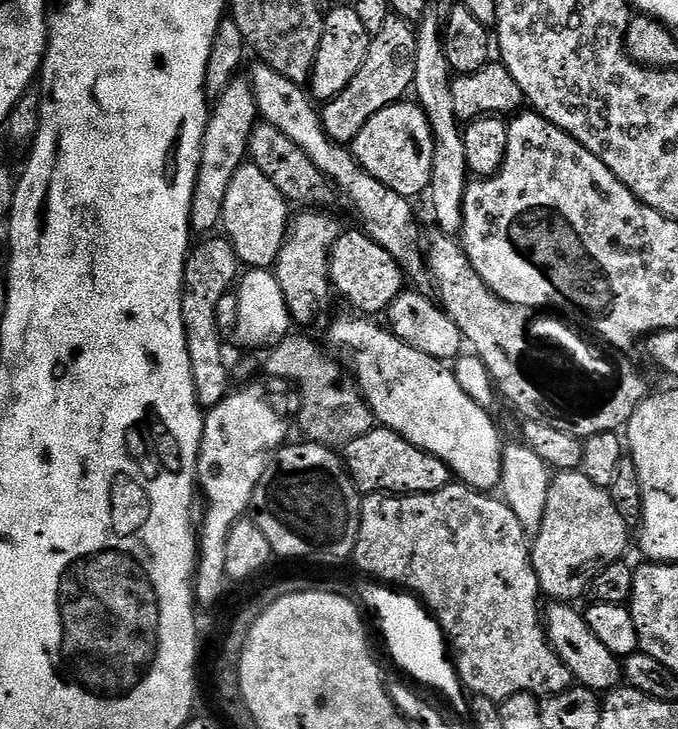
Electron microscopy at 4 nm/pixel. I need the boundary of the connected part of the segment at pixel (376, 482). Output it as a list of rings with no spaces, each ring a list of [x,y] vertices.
[[[374,426],[362,438],[344,445],[344,466],[361,493],[373,492],[433,492],[453,483],[452,471],[436,456],[423,452],[418,446],[406,442],[394,430]]]

